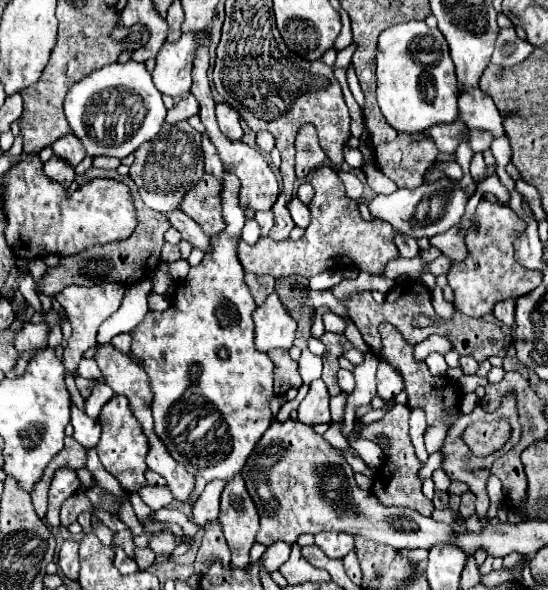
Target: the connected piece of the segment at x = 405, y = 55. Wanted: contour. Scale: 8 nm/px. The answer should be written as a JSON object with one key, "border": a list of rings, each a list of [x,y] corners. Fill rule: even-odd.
{"border":[[[410,20],[380,34],[376,52],[376,98],[386,122],[406,134],[458,120],[458,84],[448,44],[438,28]]]}

